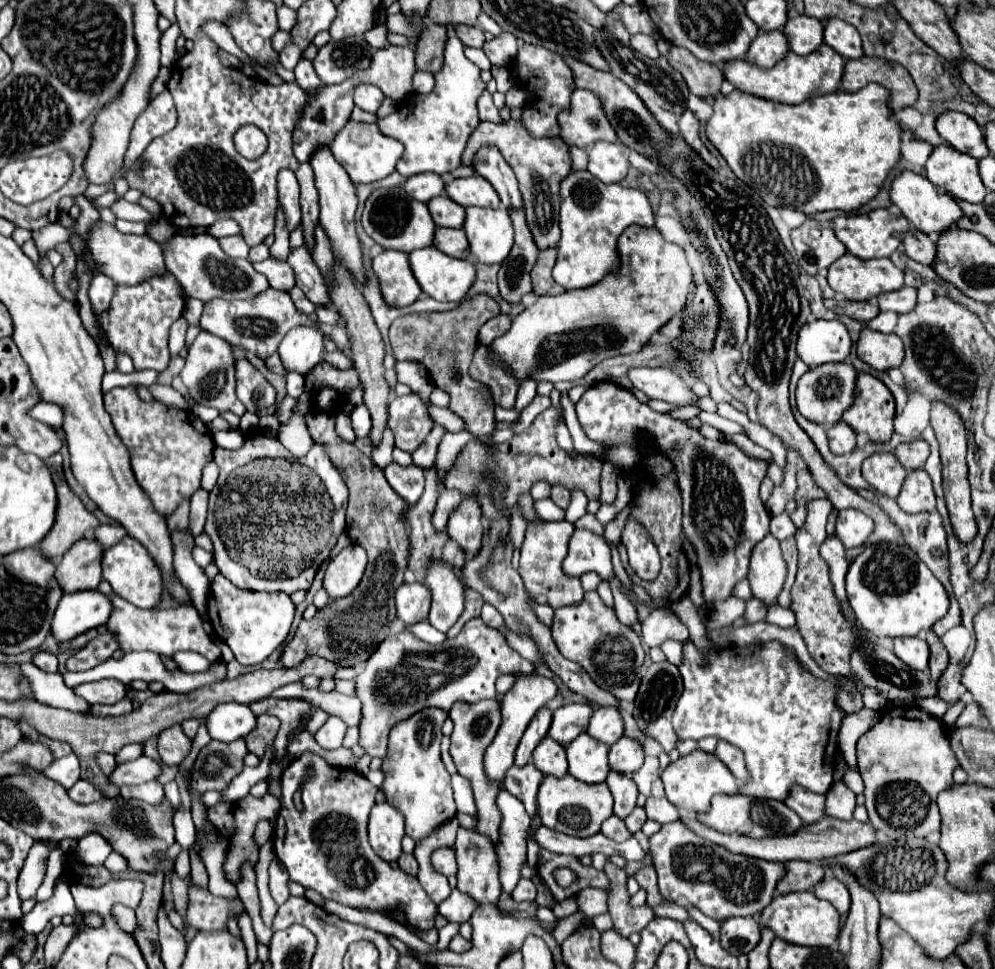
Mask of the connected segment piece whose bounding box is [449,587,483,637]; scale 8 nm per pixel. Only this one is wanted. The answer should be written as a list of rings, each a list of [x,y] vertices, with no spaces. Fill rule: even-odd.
[[[467,587],[467,589],[465,589],[465,611],[461,613],[461,617],[459,617],[459,621],[455,623],[455,627],[449,631],[449,637],[455,637],[455,635],[461,631],[461,627],[463,627],[469,619],[479,617],[481,605],[483,605],[483,597],[481,597],[477,591],[473,591],[473,589]]]

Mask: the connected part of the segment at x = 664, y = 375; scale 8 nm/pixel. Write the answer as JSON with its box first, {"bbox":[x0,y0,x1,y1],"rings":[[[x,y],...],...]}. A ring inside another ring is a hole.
{"bbox":[627,369,699,407],"rings":[[[631,369],[627,373],[635,389],[643,391],[651,399],[667,401],[675,407],[699,407],[699,397],[691,391],[691,387],[669,369]]]}

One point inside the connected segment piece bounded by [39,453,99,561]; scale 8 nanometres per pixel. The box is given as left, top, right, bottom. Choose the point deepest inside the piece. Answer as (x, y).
(72, 522)

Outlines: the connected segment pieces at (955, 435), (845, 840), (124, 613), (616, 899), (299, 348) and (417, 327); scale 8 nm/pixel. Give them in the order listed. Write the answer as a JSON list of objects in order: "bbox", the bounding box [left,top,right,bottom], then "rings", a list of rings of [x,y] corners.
[{"bbox":[931,401,977,543],"rings":[[[933,401],[931,403],[931,427],[939,439],[941,445],[941,463],[943,463],[943,489],[945,489],[945,501],[947,501],[947,511],[951,517],[951,525],[957,533],[957,537],[963,543],[969,543],[975,533],[977,533],[977,525],[975,525],[975,517],[971,511],[971,499],[969,499],[969,479],[967,479],[967,431],[963,425],[961,415],[949,407],[943,401]]]},{"bbox":[680,817,877,861],"rings":[[[833,817],[821,819],[819,823],[813,825],[805,825],[803,831],[789,835],[789,837],[773,837],[773,839],[755,839],[745,835],[725,835],[714,829],[703,825],[697,819],[680,818],[691,831],[696,835],[707,839],[712,843],[727,847],[729,851],[735,854],[743,854],[748,857],[762,859],[766,861],[785,861],[801,860],[801,861],[817,861],[823,857],[835,857],[839,853],[847,853],[847,851],[857,851],[863,847],[871,847],[877,843],[875,839],[875,829],[867,823],[859,823],[859,821],[839,821]]]},{"bbox":[97,581,221,663],"rings":[[[101,581],[97,587],[103,595],[111,599],[113,611],[107,621],[107,631],[117,637],[121,651],[155,651],[159,655],[173,657],[175,651],[195,651],[207,657],[211,663],[221,659],[219,647],[211,641],[211,637],[203,629],[201,617],[197,619],[197,611],[193,607],[173,607],[173,609],[139,609],[129,601],[115,595],[107,581]]]},{"bbox":[605,861,653,937],"rings":[[[607,861],[605,875],[611,881],[607,893],[609,893],[609,915],[613,919],[613,929],[623,937],[639,933],[653,919],[653,907],[647,903],[641,907],[633,907],[629,903],[631,895],[627,891],[627,873],[623,869]]]},{"bbox":[279,327,323,375],"rings":[[[313,327],[291,329],[279,345],[279,357],[287,371],[307,375],[323,359],[323,333]]]},{"bbox":[389,293,499,445],"rings":[[[479,293],[471,299],[465,299],[455,309],[445,313],[411,313],[401,315],[389,327],[389,343],[393,347],[393,355],[397,361],[417,361],[425,367],[431,381],[451,395],[449,409],[465,419],[467,431],[475,433],[481,443],[491,445],[487,437],[495,431],[495,401],[491,397],[489,387],[471,379],[469,365],[473,361],[473,353],[479,345],[479,329],[485,321],[499,315],[499,303],[487,295]]]}]

